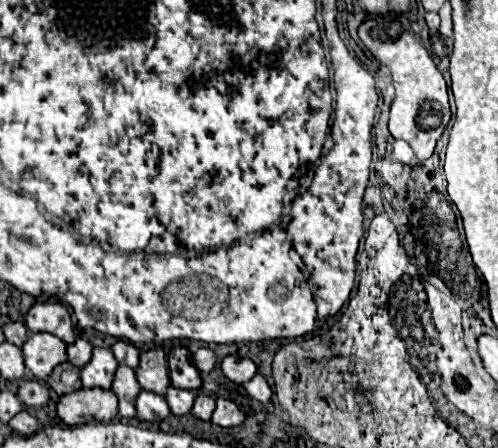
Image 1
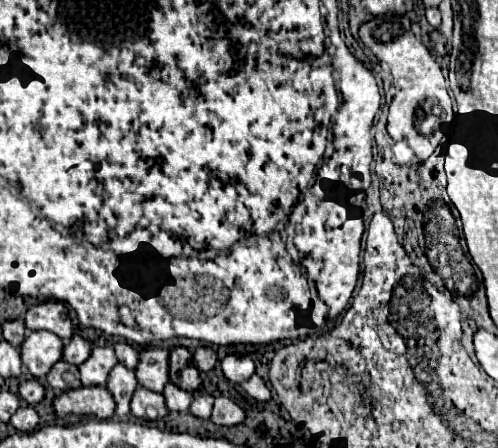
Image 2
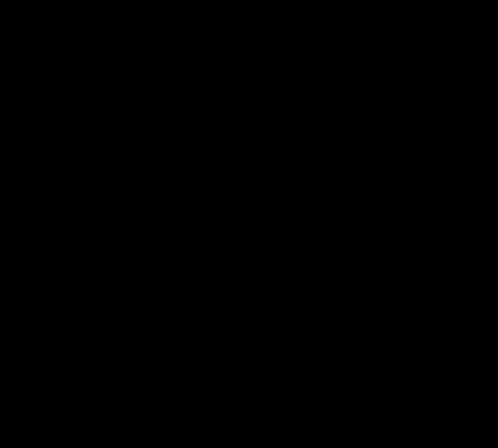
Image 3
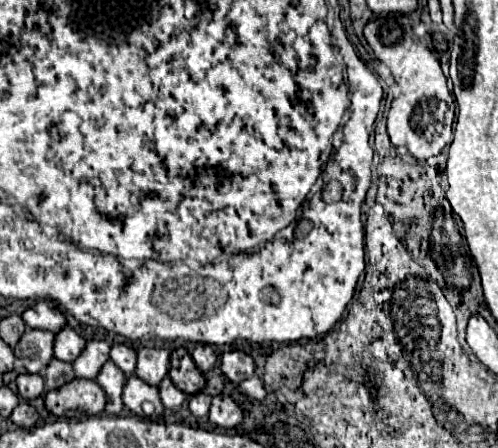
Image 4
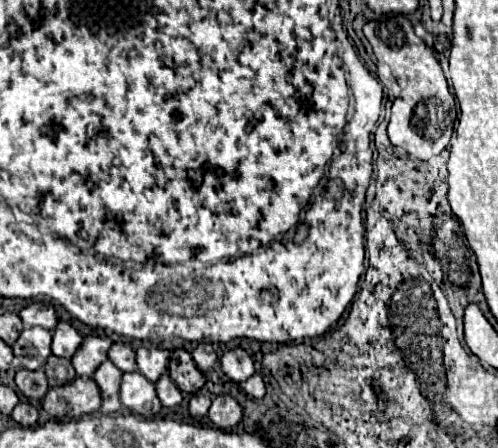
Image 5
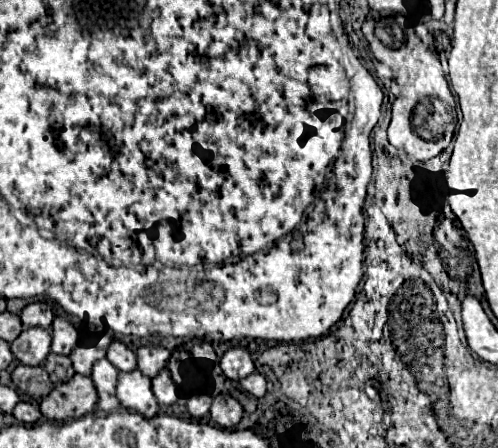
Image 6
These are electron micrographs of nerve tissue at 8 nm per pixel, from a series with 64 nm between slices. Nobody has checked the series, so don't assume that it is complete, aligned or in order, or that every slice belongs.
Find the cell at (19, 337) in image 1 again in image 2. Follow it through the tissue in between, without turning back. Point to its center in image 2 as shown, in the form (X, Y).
(14, 332)

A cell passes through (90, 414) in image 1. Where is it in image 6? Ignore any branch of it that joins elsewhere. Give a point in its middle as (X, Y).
(74, 399)

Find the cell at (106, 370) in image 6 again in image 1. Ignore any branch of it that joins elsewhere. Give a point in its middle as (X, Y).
(125, 386)

